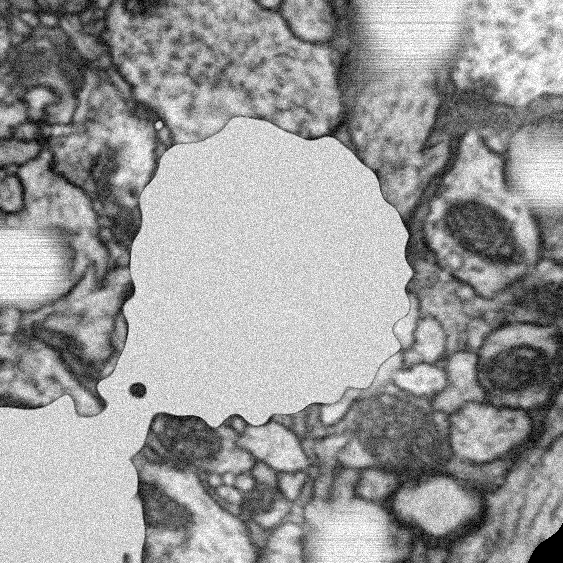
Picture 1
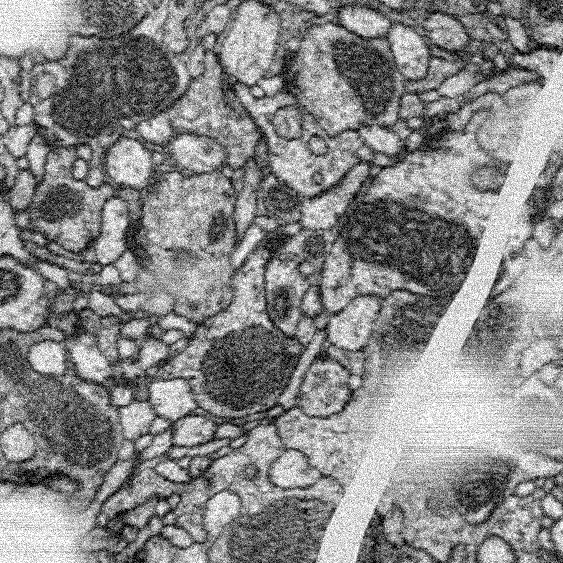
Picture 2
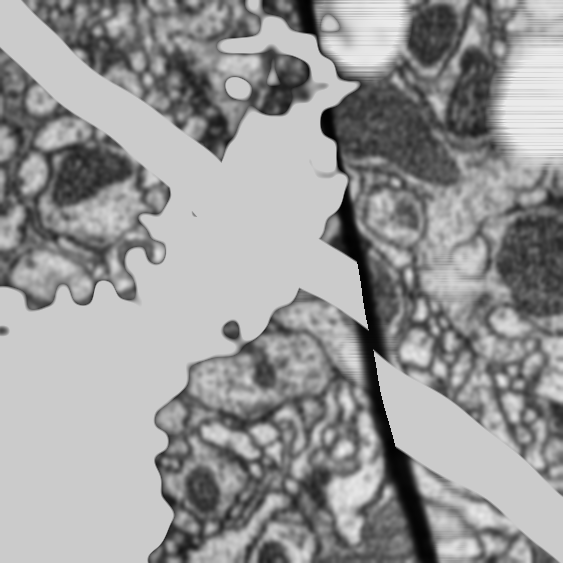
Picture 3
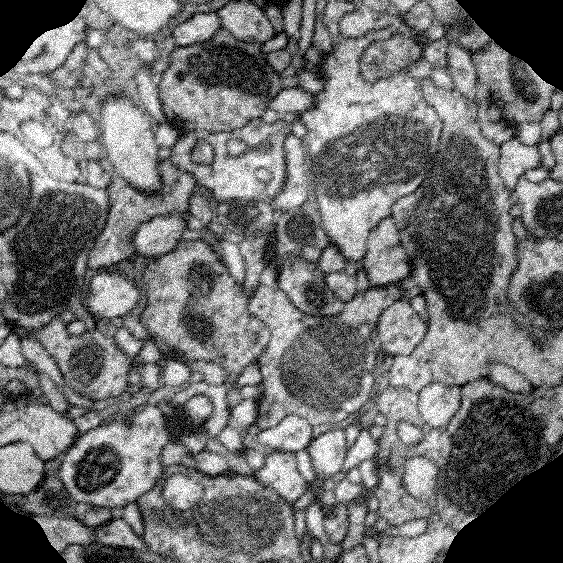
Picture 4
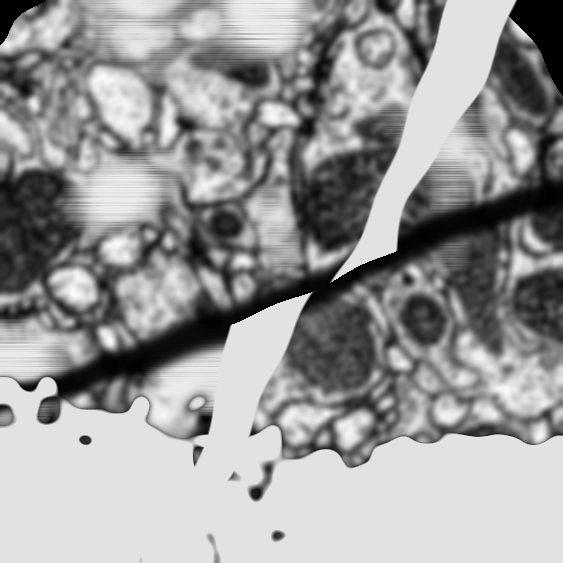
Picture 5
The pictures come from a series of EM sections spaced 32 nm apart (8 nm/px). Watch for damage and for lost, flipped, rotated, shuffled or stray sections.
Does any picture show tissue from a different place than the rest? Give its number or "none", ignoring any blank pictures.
1

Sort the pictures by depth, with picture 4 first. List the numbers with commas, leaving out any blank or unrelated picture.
4, 2, 3, 5

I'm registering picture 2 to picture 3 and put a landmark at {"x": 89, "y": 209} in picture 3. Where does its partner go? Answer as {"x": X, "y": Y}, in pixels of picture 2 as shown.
{"x": 329, "y": 73}

